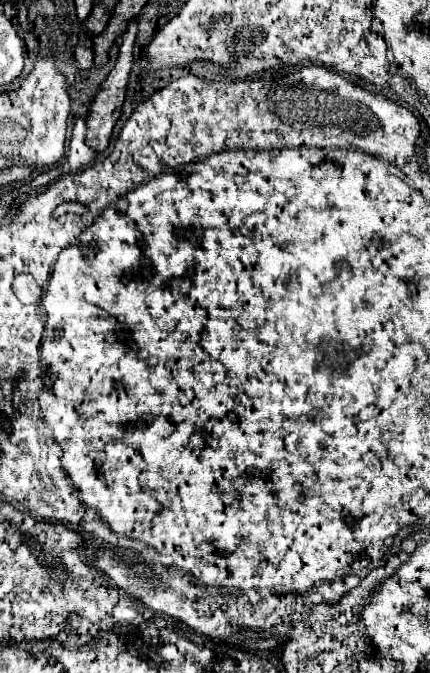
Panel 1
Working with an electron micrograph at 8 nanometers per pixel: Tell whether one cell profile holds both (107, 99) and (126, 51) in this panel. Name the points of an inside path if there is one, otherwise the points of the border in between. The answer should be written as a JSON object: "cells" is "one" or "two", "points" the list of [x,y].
{"cells":"one","points":[[119,75]]}

